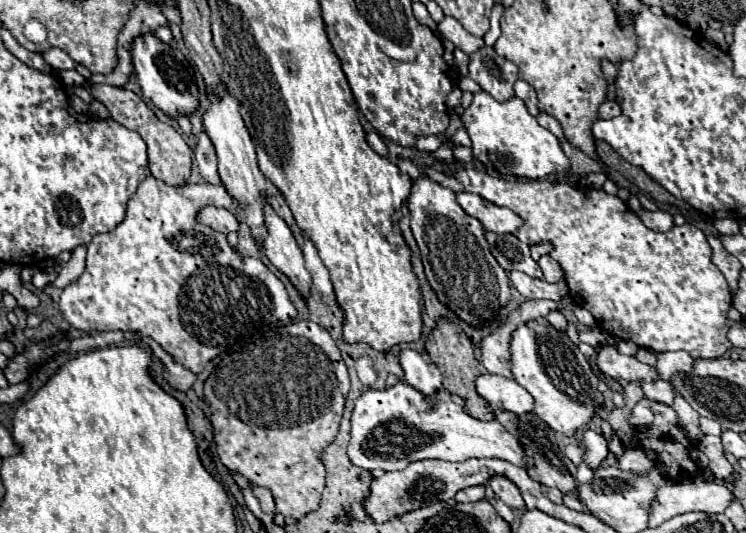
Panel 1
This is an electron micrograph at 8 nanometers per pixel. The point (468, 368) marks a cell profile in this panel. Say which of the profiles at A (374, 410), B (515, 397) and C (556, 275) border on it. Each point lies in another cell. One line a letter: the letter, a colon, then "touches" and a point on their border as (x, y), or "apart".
A: touches (464, 406)
B: touches (481, 395)
C: apart

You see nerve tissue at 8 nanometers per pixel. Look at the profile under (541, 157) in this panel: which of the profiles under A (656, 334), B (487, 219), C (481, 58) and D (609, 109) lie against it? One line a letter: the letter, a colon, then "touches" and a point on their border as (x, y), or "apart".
A: touches (519, 178)
B: apart
C: touches (495, 98)
D: apart

